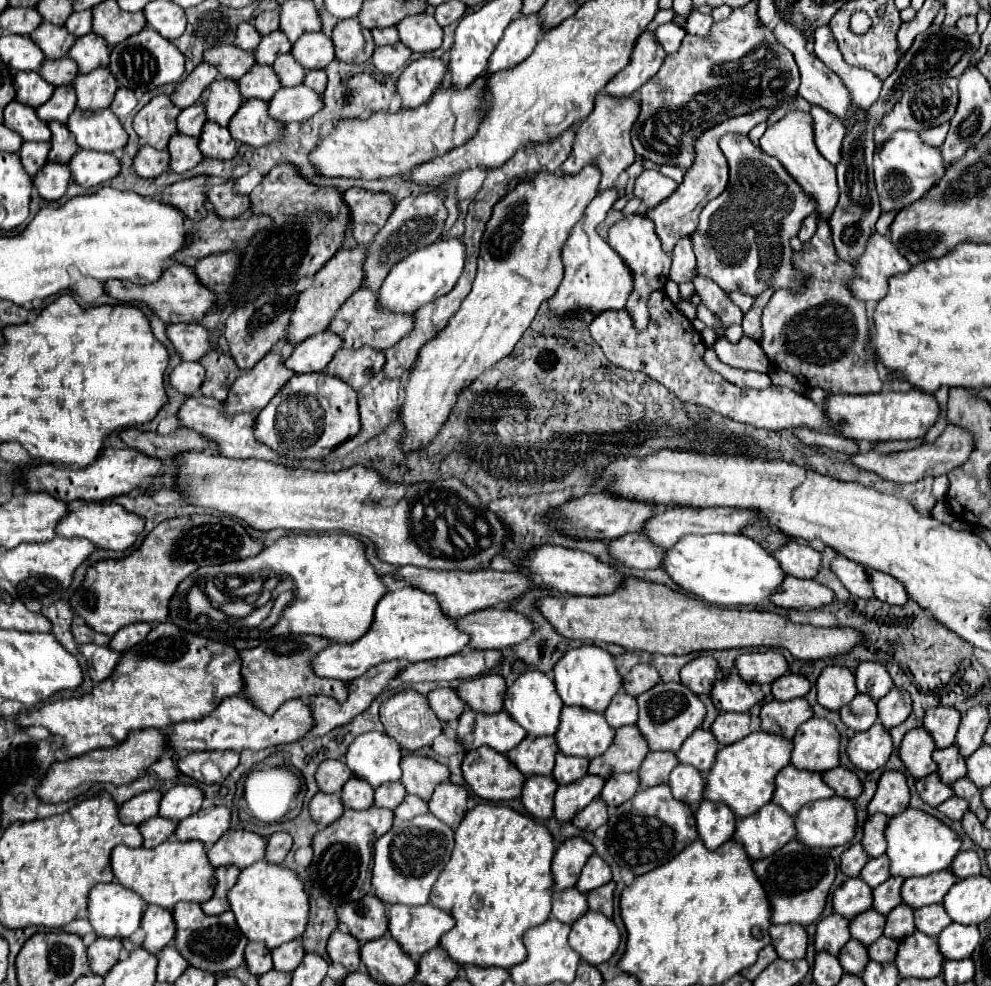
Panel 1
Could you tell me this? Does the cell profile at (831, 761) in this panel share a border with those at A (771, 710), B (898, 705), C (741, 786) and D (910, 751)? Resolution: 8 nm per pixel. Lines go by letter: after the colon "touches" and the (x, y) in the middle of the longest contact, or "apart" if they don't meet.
A: touches (800, 725)
B: apart
C: touches (790, 751)
D: apart

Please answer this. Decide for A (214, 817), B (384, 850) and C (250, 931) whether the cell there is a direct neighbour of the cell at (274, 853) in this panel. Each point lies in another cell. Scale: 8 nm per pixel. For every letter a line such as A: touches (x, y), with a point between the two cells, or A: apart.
A: apart
B: apart
C: touches (271, 863)

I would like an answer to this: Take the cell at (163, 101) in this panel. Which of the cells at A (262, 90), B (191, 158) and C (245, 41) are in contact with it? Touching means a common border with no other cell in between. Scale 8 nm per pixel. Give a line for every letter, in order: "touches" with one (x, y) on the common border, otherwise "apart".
A: apart
B: touches (169, 140)
C: apart

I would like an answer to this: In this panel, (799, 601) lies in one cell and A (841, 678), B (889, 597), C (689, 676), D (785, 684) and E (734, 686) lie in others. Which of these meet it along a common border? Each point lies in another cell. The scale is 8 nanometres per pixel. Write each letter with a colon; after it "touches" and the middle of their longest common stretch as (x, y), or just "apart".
A: apart
B: apart
C: apart
D: apart
E: apart

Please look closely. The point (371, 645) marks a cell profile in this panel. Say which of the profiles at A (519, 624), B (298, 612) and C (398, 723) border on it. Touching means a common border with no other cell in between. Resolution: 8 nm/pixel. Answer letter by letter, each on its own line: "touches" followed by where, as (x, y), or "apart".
A: touches (464, 632)
B: touches (368, 627)
C: apart

